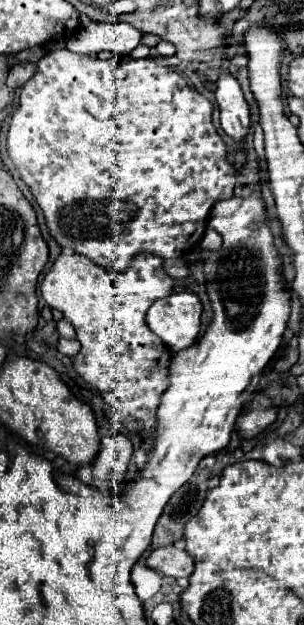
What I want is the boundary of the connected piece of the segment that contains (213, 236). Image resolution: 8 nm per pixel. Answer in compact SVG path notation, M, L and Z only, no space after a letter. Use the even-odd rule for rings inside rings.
M208 228L208 230L206 230L206 236L204 236L204 240L202 240L200 246L202 246L204 250L218 250L218 248L222 246L222 236L220 236L216 230Z

